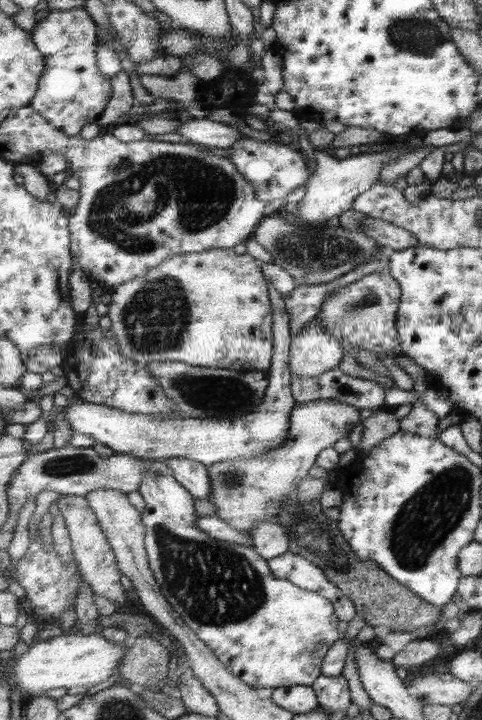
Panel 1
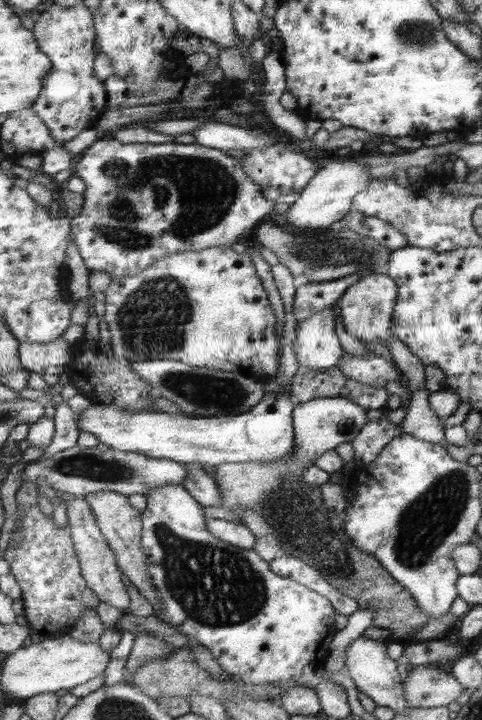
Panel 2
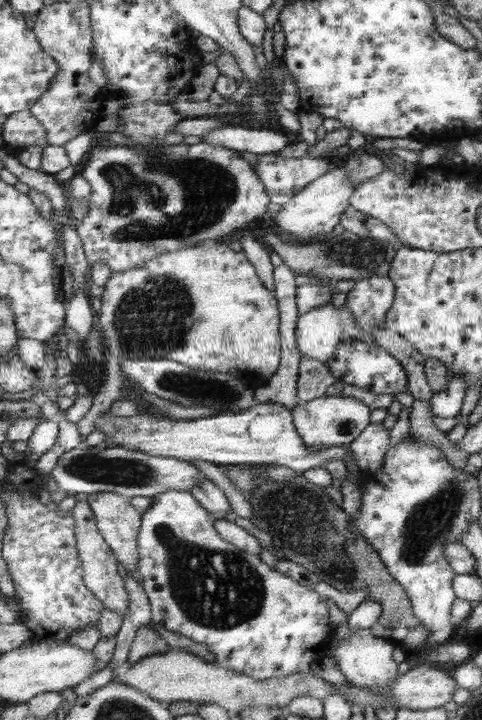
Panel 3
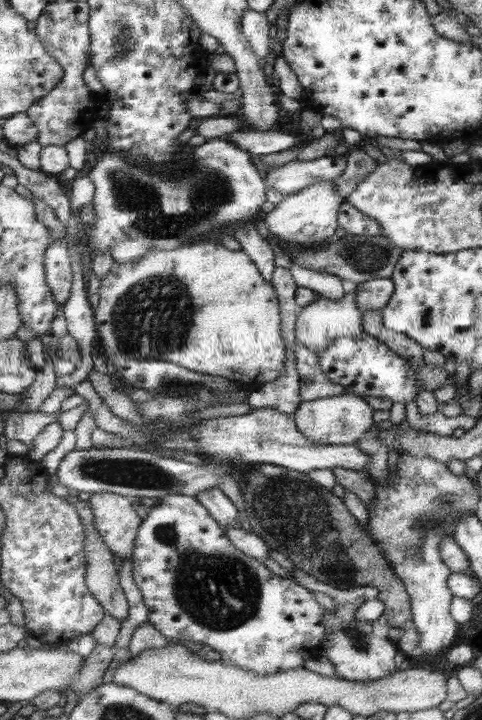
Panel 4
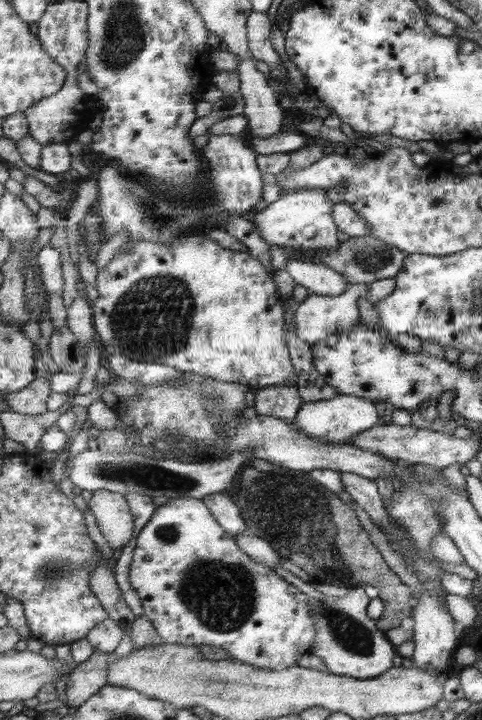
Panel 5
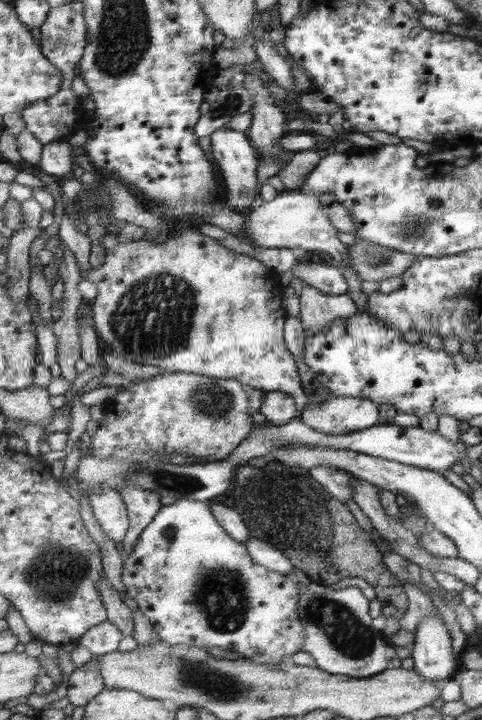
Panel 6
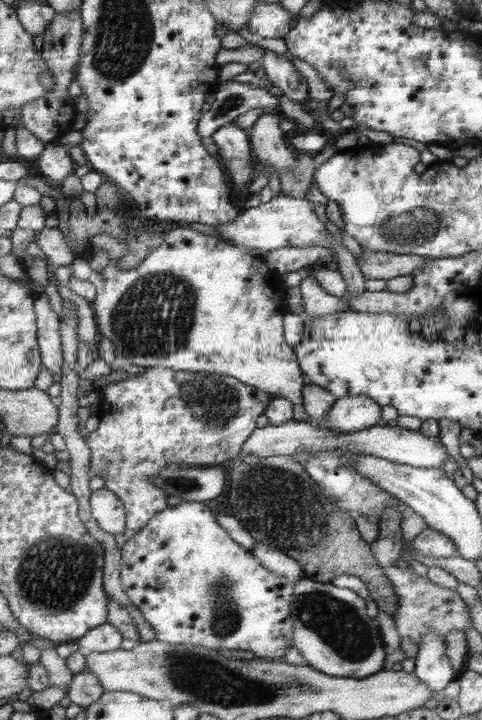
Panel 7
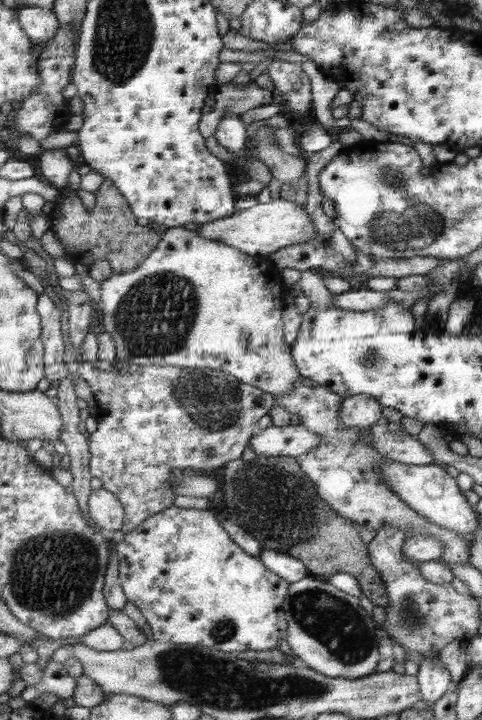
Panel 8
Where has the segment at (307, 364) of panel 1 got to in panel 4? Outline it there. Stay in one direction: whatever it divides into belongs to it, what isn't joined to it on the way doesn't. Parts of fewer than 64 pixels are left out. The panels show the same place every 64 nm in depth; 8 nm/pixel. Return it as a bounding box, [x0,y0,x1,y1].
[294,289,363,354]

